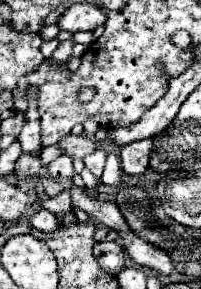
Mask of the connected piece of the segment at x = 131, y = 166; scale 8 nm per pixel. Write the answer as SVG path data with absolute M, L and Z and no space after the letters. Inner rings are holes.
M141 139L141 141L133 141L129 145L123 145L119 151L123 173L127 173L127 175L145 173L149 153L151 153L151 139Z

